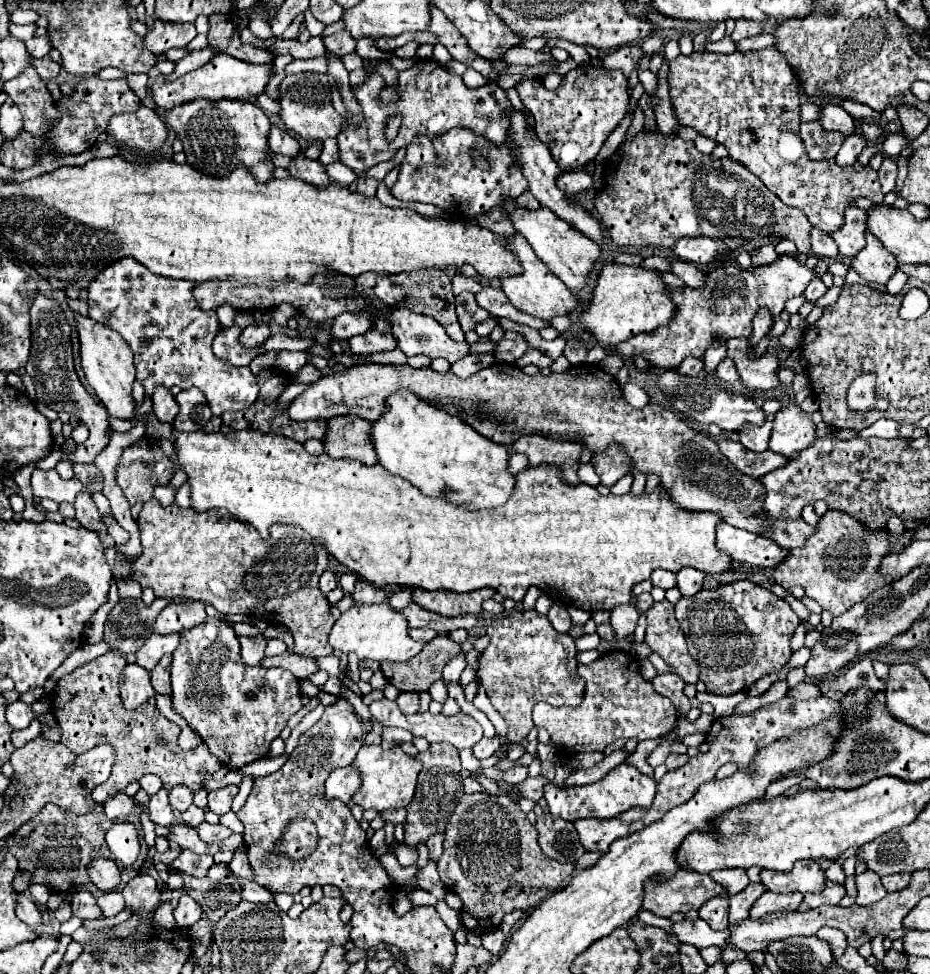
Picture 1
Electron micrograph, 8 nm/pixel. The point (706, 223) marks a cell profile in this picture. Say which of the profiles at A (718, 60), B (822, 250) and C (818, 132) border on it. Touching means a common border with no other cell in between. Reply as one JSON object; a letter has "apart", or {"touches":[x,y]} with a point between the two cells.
{"A":{"touches":[772,191]},"B":{"touches":[810,241]},"C":"apart"}

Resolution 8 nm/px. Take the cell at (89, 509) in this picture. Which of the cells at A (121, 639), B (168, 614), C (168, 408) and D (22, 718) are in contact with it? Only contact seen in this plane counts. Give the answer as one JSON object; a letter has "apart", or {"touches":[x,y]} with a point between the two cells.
{"A":"apart","B":"apart","C":"apart","D":"apart"}

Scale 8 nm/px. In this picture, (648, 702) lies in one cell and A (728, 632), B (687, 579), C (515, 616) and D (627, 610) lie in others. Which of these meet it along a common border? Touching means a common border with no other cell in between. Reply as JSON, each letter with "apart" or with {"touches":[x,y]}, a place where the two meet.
{"A":"apart","B":"apart","C":{"touches":[562,706]},"D":{"touches":[621,649]}}

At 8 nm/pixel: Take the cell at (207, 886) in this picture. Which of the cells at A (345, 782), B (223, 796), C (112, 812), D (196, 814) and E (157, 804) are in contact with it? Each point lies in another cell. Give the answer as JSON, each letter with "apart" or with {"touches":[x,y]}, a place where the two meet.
{"A":"apart","B":"apart","C":"apart","D":"apart","E":"apart"}

